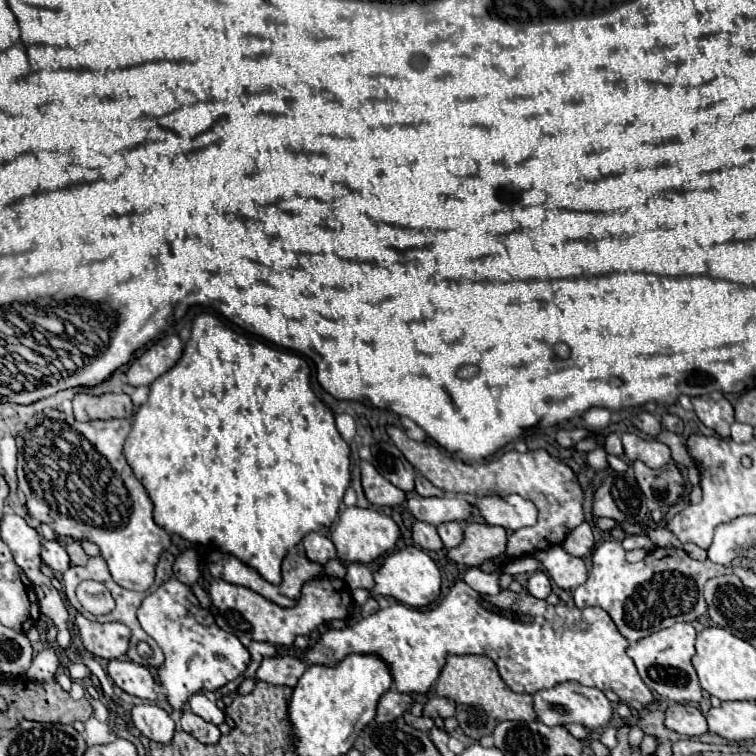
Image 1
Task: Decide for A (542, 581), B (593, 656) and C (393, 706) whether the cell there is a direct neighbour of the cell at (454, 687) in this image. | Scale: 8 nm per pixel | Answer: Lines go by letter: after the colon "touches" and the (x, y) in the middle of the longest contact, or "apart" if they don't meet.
A: apart
B: touches (496, 667)
C: apart

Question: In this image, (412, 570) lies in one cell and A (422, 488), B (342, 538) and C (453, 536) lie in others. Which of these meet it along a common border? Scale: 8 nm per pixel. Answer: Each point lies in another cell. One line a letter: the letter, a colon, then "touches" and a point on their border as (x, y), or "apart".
A: apart
B: touches (388, 552)
C: apart

